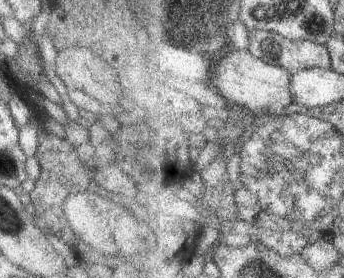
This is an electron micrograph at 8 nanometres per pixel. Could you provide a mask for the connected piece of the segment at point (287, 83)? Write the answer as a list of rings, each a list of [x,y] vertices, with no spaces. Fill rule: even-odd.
[[[234,49],[220,61],[213,60],[211,75],[214,85],[230,105],[245,107],[254,113],[282,111],[294,103],[291,92],[292,72],[285,67],[269,64],[256,58],[249,50]]]

